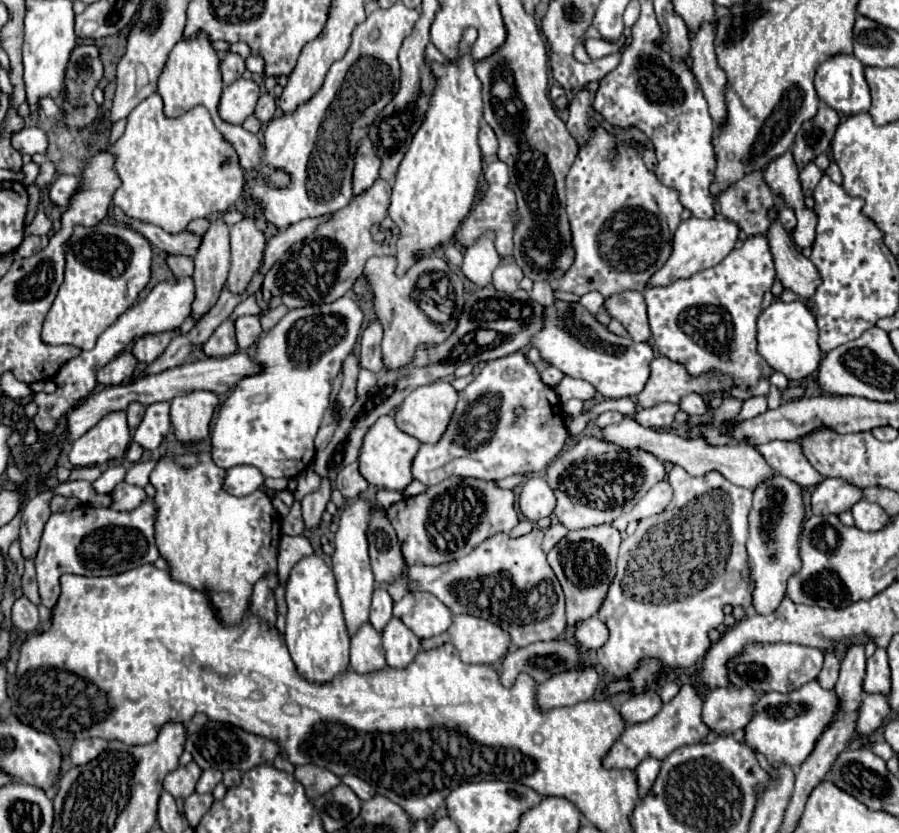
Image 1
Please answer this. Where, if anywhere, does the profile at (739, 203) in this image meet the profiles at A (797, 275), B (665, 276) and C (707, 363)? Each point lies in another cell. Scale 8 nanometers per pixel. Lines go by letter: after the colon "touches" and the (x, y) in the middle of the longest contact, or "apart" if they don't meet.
A: touches (769, 225)
B: touches (732, 221)
C: touches (755, 234)

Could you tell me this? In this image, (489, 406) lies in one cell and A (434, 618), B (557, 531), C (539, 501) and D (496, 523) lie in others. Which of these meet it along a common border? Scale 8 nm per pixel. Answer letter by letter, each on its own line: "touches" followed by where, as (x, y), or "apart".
A: apart
B: apart
C: touches (533, 475)
D: touches (463, 478)

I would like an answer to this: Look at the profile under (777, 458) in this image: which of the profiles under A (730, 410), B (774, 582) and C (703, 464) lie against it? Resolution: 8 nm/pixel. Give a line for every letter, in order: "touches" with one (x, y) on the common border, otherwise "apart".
A: apart
B: touches (791, 480)
C: touches (764, 459)

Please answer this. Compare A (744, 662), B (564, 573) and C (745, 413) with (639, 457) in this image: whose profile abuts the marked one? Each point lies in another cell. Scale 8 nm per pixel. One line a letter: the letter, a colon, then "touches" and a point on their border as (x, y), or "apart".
A: apart
B: touches (591, 525)
C: apart

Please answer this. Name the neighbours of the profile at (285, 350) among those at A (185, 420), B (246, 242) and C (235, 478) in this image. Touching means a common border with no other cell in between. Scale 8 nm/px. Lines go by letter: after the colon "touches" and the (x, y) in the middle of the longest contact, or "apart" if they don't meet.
A: touches (213, 417)
B: apart
C: touches (248, 465)

